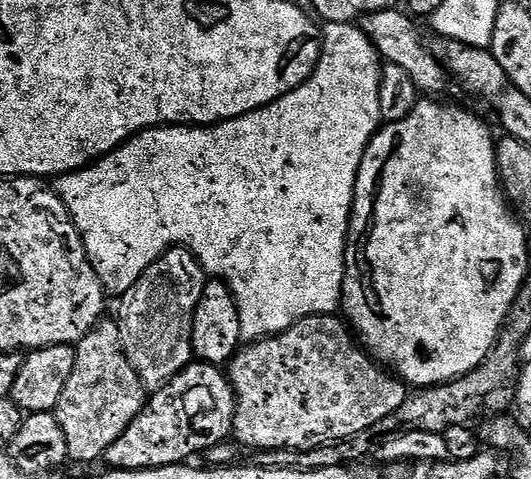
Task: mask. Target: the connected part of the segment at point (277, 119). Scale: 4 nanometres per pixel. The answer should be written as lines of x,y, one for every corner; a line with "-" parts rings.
326,23
321,29
323,52
313,70
311,78
289,91
281,99
269,103
256,113
246,113
232,121
223,121
219,125
160,125
158,129
145,129
135,137
130,137
121,147
93,165
78,169
76,173
64,173
54,182
53,188
65,203
81,239
91,264
95,266
104,290
115,297
122,298
141,279
141,275
169,249
182,247
189,250
199,261
208,278
223,281
231,289
237,303
241,319
243,341
250,343
262,341
265,337
276,337
293,327
306,317
331,315
340,308
343,300
343,278
345,276
345,258
347,256
347,231
351,227
351,205
355,202
355,184
365,155
367,145
381,128
381,75
384,62
381,60
374,43
363,34
362,28
355,23

